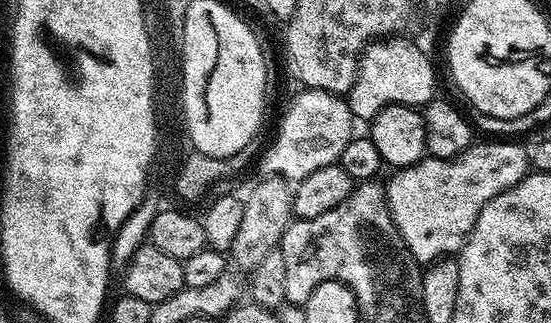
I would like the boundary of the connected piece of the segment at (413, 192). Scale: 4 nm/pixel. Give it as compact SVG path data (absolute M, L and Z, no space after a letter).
M509 139L490 141L493 141L490 145L480 143L470 145L460 157L454 157L451 161L426 155L413 165L398 168L394 172L397 174L387 181L389 214L393 216L402 245L414 261L432 263L446 255L456 254L464 245L469 232L475 227L479 211L483 211L483 207L487 207L487 203L495 199L495 195L515 187L530 172L529 155L524 144L512 145L514 142Z

